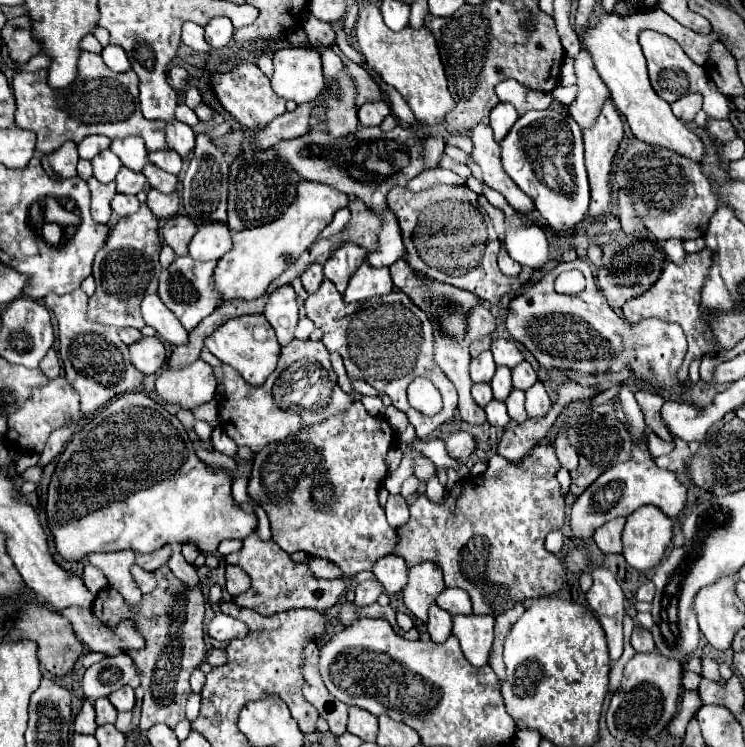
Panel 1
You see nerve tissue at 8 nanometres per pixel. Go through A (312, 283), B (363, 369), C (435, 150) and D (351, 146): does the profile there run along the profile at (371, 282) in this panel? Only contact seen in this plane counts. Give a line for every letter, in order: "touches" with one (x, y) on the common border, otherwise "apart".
A: apart
B: touches (366, 299)
C: apart
D: touches (374, 265)

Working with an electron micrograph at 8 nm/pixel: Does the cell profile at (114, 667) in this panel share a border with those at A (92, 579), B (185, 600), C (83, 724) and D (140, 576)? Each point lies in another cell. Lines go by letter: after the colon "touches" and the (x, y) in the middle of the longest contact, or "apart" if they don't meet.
A: apart
B: touches (133, 663)
C: touches (88, 699)
D: apart

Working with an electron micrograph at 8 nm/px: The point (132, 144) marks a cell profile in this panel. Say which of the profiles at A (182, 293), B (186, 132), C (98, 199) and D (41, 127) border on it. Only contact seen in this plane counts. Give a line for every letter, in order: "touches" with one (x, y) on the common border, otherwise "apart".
A: apart
B: apart
C: apart
D: touches (135, 135)

